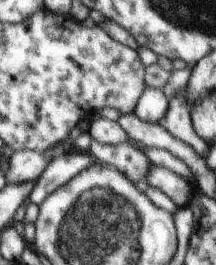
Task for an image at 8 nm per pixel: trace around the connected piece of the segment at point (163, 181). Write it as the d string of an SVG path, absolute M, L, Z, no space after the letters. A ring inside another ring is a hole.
M152 162L144 178L144 187L159 189L159 191L167 195L178 208L186 207L192 196L189 182L175 174L173 170L155 166Z

